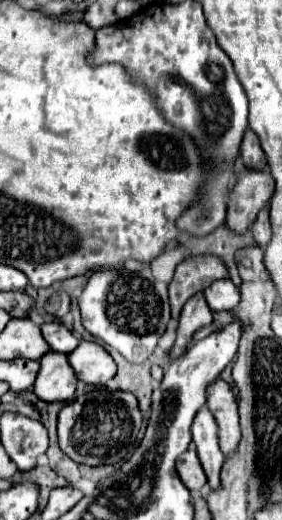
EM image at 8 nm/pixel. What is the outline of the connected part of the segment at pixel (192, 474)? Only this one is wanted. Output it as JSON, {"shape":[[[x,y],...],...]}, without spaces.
{"shape":[[[190,445],[188,451],[182,453],[182,457],[178,457],[176,469],[178,469],[178,475],[180,475],[182,483],[192,493],[198,493],[198,491],[204,491],[206,489],[206,475],[204,475],[204,469],[202,469],[200,461],[198,461],[198,455],[196,455],[194,445]]]}

